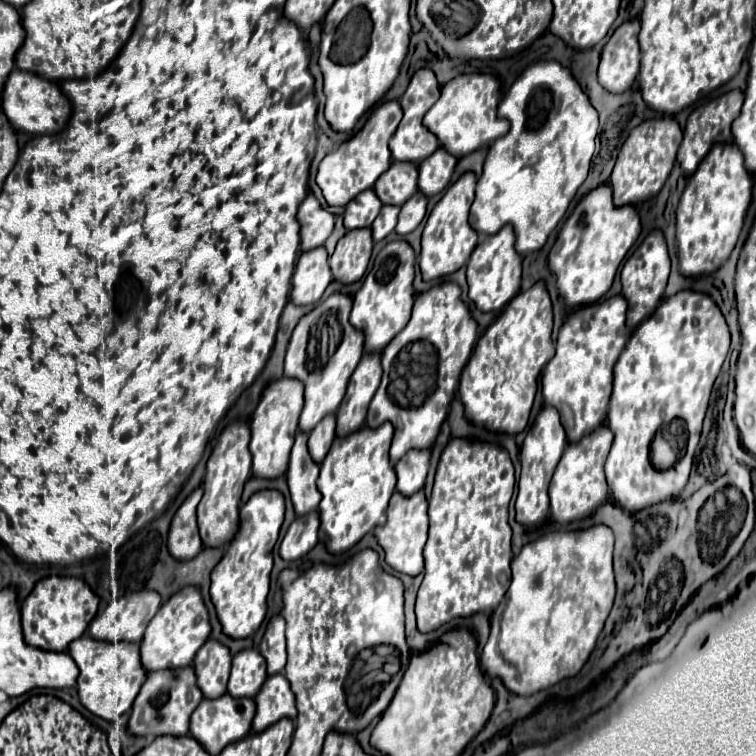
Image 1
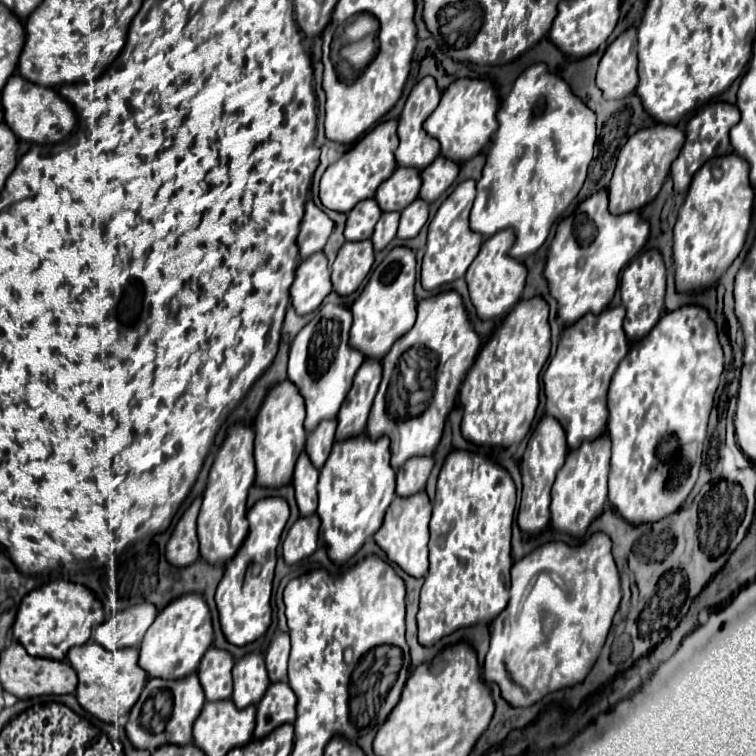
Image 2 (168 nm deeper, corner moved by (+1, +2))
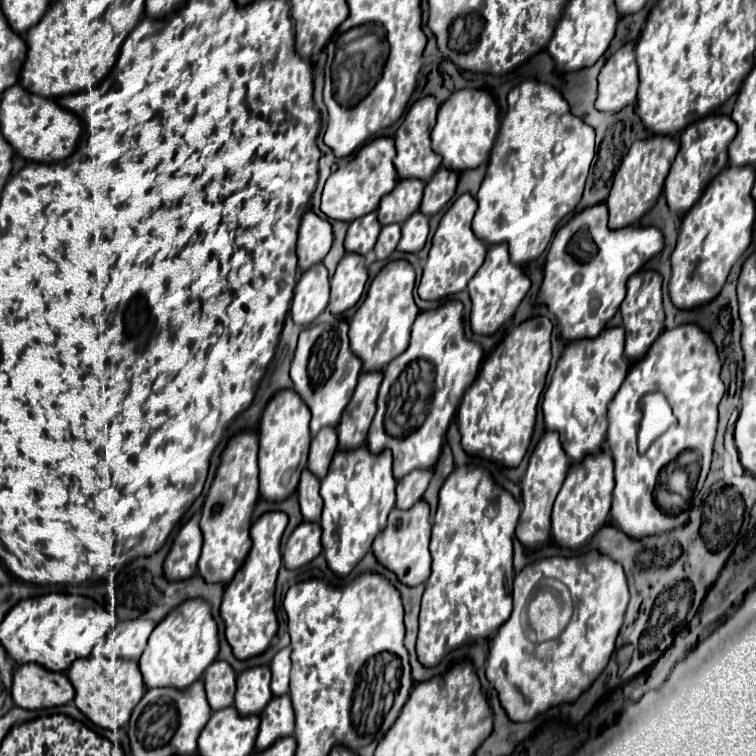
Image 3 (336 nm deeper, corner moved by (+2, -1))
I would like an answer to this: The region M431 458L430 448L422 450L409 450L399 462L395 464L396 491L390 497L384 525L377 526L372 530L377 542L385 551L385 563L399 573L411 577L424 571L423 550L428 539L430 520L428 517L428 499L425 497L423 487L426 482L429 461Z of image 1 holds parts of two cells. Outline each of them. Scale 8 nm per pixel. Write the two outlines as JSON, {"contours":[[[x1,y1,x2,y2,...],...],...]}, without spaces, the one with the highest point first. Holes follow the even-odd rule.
{"contours":[[[430,448,422,450,409,450,399,462,395,464,396,490,402,495,413,495,422,490,429,471,431,458]],[[423,490,413,495,402,495,394,491,390,497,384,525,377,526,372,530,377,542,385,551,385,563,399,573,411,577,424,571,423,550,428,539,430,520,428,517,428,499]]]}

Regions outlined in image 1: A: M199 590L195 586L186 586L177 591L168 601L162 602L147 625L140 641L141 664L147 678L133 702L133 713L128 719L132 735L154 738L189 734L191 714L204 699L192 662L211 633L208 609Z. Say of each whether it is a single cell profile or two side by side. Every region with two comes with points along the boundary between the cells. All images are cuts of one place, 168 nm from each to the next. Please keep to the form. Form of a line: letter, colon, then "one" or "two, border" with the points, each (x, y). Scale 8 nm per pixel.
A: two, border (191, 666), (167, 667), (147, 672)

